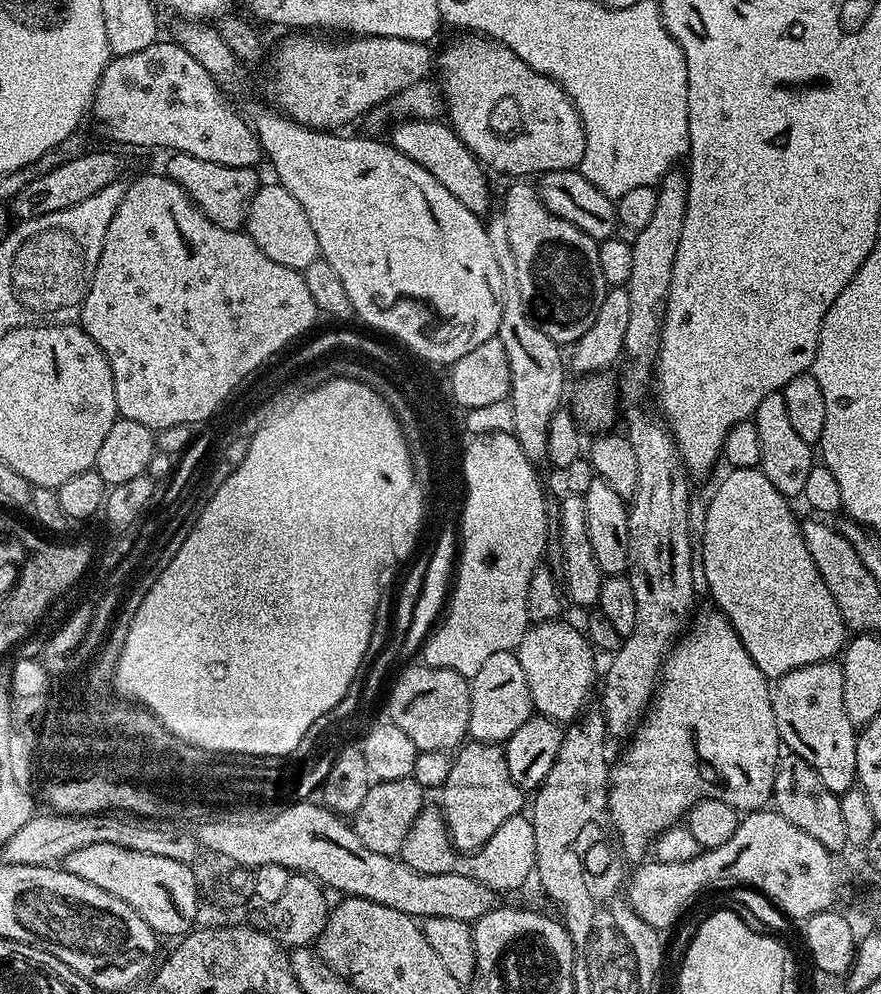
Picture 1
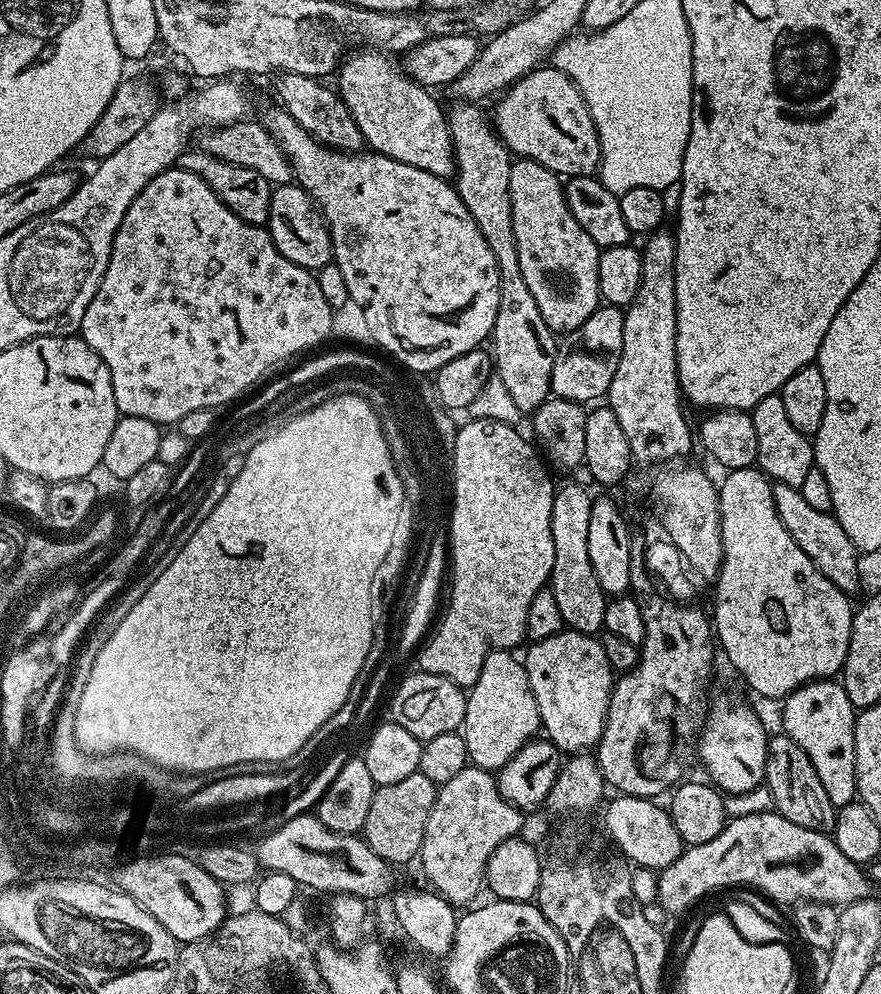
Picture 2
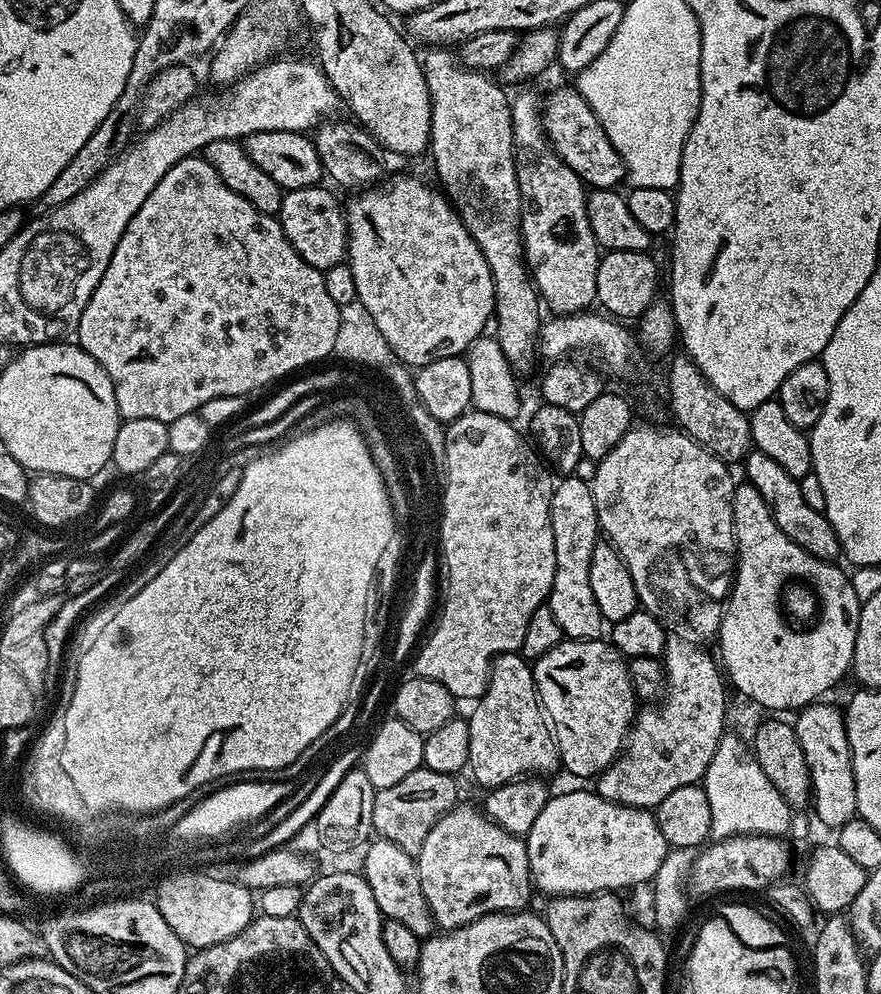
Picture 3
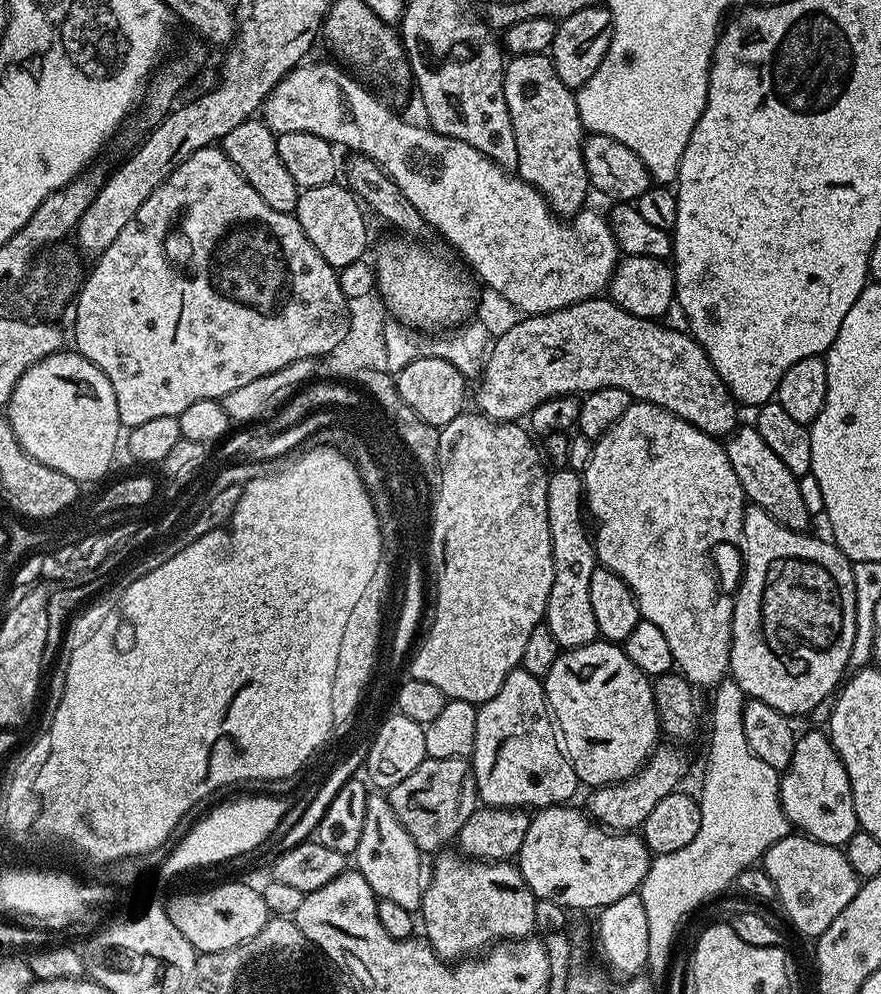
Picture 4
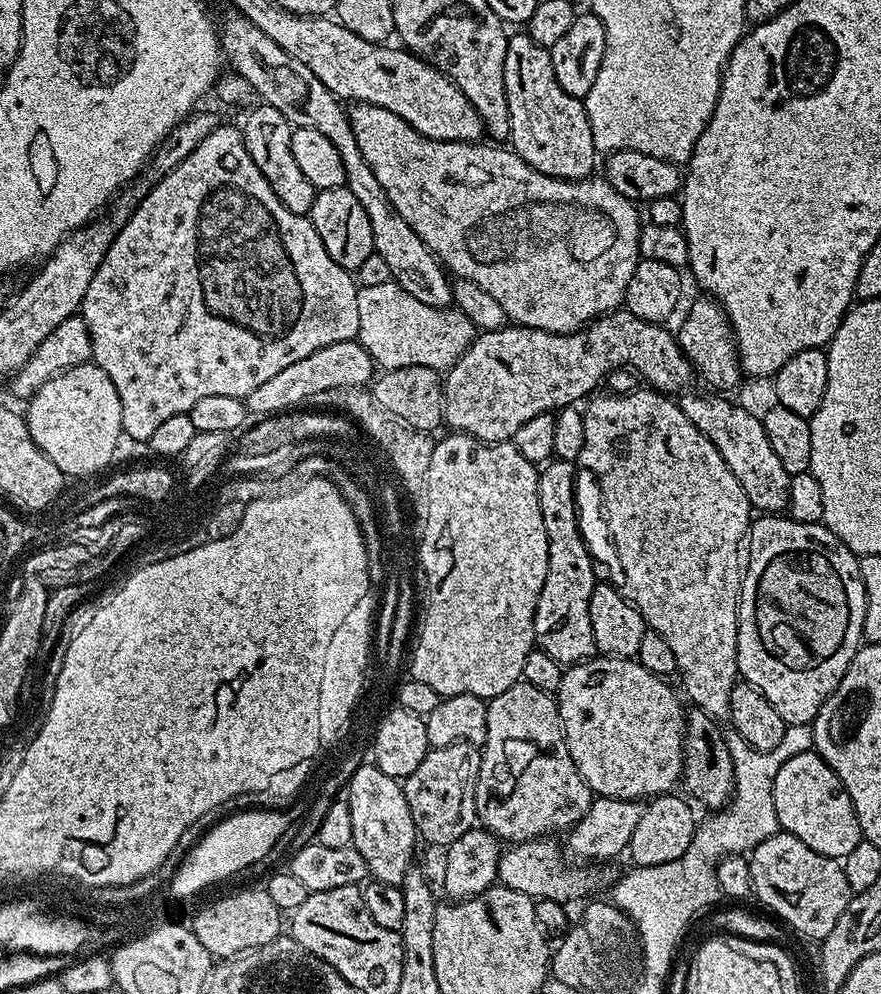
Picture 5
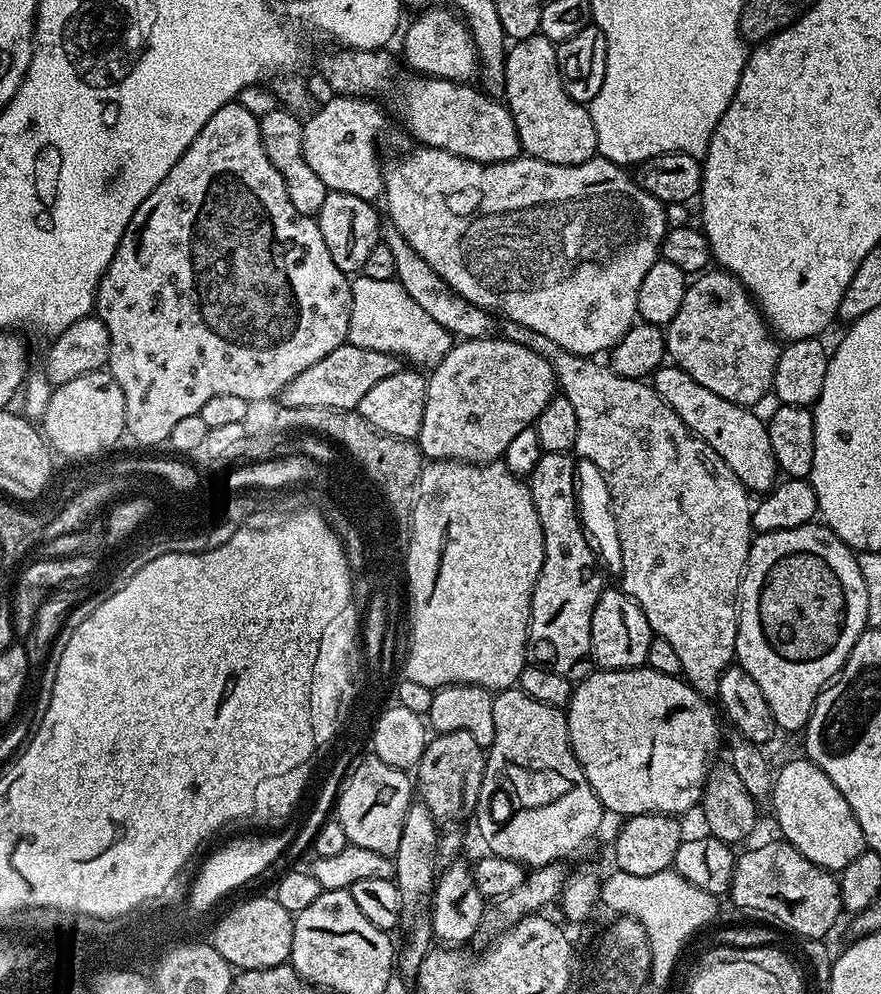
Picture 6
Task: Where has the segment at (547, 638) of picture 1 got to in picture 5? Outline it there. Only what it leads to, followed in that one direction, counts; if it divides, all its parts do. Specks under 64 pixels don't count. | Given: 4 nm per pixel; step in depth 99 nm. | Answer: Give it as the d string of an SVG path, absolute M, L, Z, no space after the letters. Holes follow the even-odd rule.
M600 654L593 659L582 660L579 664L564 668L564 677L560 683L560 689L554 693L554 699L560 705L560 725L564 728L564 740L568 743L570 758L574 758L574 766L582 774L582 778L596 796L609 796L619 800L644 802L651 797L671 793L675 789L672 787L675 786L676 782L678 784L683 771L686 708L685 705L684 708L680 705L675 690L668 684L671 683L665 677L650 674L650 670L646 670L632 658Z

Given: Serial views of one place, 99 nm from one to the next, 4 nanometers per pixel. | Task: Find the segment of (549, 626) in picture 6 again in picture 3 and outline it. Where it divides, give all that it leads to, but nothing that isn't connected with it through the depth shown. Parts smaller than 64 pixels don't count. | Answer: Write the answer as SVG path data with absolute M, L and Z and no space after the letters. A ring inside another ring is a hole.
M565 475L555 481L550 498L550 526L554 530L554 582L546 601L546 607L554 614L558 626L562 626L565 637L569 640L601 639L606 621L602 618L602 610L598 610L598 602L590 591L590 554L594 554L594 546L601 539L602 533L598 522L598 510L594 506L594 494L591 484L582 482L574 475Z

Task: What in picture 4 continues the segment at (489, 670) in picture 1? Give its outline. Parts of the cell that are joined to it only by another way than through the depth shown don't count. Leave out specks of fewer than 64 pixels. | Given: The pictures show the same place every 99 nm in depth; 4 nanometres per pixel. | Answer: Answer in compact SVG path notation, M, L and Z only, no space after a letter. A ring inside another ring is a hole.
M522 667L515 668L510 674L506 674L502 690L498 690L498 694L494 694L494 698L490 698L485 704L479 705L476 713L478 731L474 734L474 750L470 763L481 805L513 810L539 810L571 801L571 796L575 794L576 788L578 789L576 772L572 769L572 761L562 751L558 729L550 715L541 677L526 674Z

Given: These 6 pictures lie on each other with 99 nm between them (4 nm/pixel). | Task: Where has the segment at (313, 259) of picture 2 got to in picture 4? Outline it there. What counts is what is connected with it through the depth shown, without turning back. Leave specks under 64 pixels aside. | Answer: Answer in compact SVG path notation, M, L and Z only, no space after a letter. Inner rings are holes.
M333 182L326 186L303 189L296 203L296 221L302 226L302 234L314 242L314 250L330 262L334 269L350 266L350 262L365 259L368 248L368 224L364 221L365 209L355 193L343 183Z

